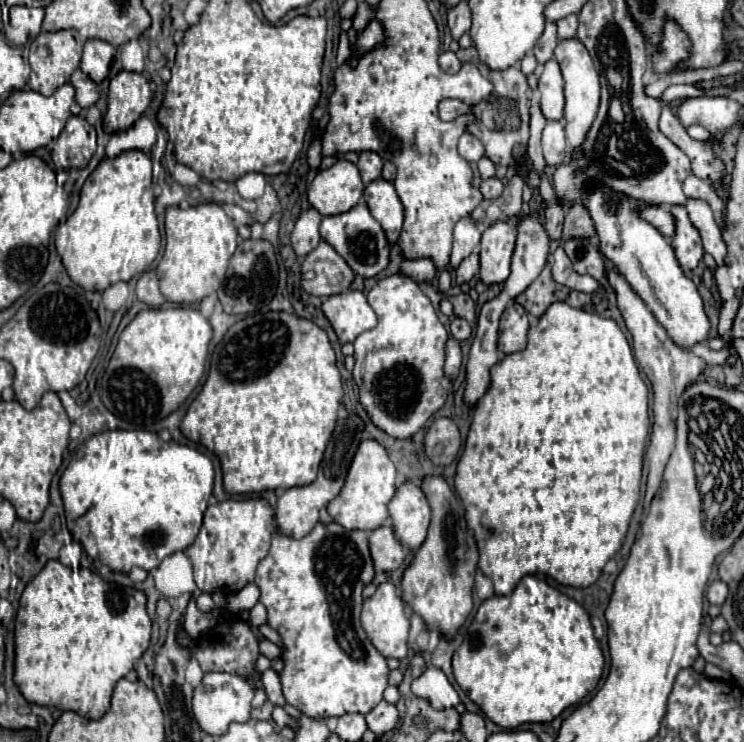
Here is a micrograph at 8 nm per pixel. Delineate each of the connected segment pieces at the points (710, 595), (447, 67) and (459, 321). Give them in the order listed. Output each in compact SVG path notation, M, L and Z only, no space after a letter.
M712 581L708 591L706 591L706 599L710 605L722 605L722 601L726 601L728 597L728 585L724 581Z
M452 51L442 53L440 59L438 59L438 63L440 63L440 67L442 67L446 73L458 73L460 67L462 67L462 63L458 61L458 57L456 57Z
M456 317L456 319L450 323L450 335L452 335L454 339L464 341L464 339L468 339L468 337L470 337L470 333L472 333L472 329L470 329L470 325L468 325L468 321L466 321L466 319Z

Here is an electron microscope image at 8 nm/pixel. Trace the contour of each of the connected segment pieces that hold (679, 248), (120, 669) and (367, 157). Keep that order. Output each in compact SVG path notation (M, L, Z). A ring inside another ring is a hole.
M674 205L670 209L676 217L676 235L672 239L672 247L674 253L678 257L678 263L682 265L684 271L692 271L698 267L700 259L704 257L704 249L702 249L702 239L698 229L692 225L686 207L682 205Z
M48 561L44 565L44 569L26 585L20 603L22 607L18 609L16 615L16 631L14 631L14 641L16 641L16 659L14 659L14 683L20 687L20 693L24 695L24 699L28 703L36 703L36 705L44 705L44 707L56 707L60 711L76 711L78 715L86 717L86 719L100 719L108 709L110 709L110 697L114 691L114 685L118 683L118 679L122 679L130 669L134 669L134 665L138 663L138 659L142 657L142 653L148 649L150 645L150 629L152 629L152 621L146 613L146 597L142 591L136 589L126 589L128 595L118 593L118 589L110 589L98 575L94 575L88 569L80 568L76 572L72 572L70 567L62 565L60 561Z
M364 151L360 155L360 161L358 161L358 169L360 169L362 181L364 183L370 183L370 181L378 179L380 173L382 173L382 165L384 165L384 161L382 161L382 157L378 153Z

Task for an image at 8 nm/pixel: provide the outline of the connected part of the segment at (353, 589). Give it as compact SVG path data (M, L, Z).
M334 521L328 525L318 523L302 539L292 539L276 531L268 555L258 563L254 583L260 589L260 601L268 611L268 625L282 635L286 667L280 673L280 681L284 697L292 707L310 717L326 719L344 713L368 713L378 701L382 701L390 669L360 625L362 589L372 577L374 567L368 551L368 533L348 531Z

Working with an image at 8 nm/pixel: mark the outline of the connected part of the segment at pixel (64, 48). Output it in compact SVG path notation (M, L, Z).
M42 31L30 45L30 79L28 87L42 95L54 93L58 87L70 81L70 75L78 69L82 57L82 45L74 39L72 31Z

